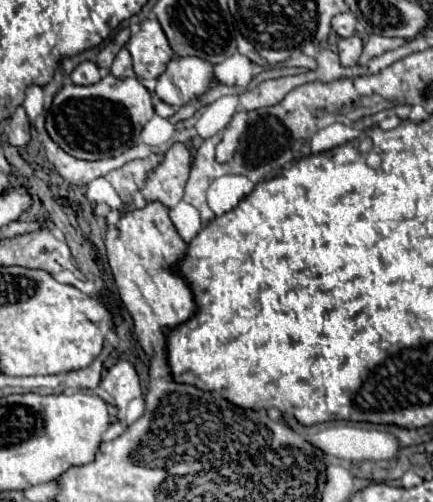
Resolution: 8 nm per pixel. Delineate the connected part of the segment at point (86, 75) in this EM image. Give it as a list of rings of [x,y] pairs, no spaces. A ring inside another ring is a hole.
[[[84,61],[84,63],[80,63],[80,65],[72,71],[70,79],[72,79],[72,83],[76,83],[76,85],[92,85],[92,83],[100,81],[100,73],[98,73],[96,63]]]

